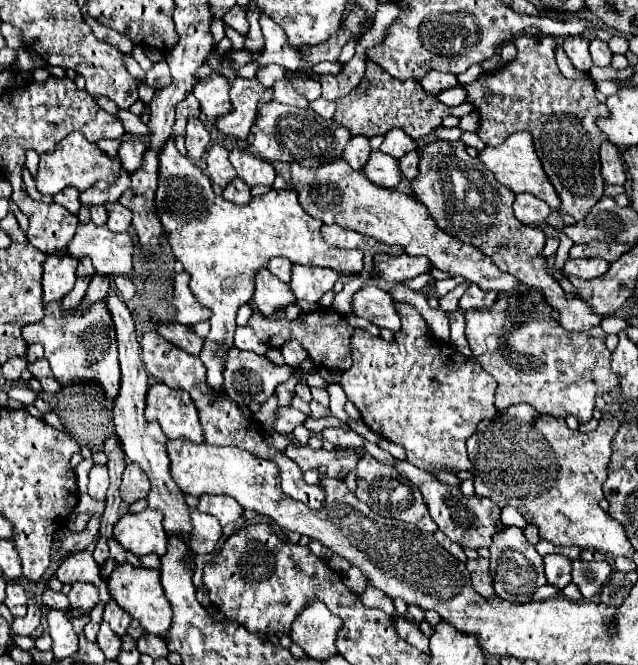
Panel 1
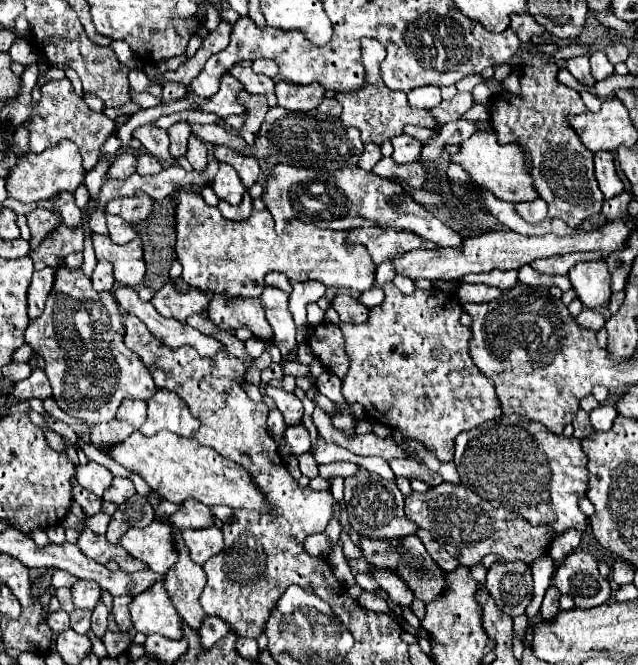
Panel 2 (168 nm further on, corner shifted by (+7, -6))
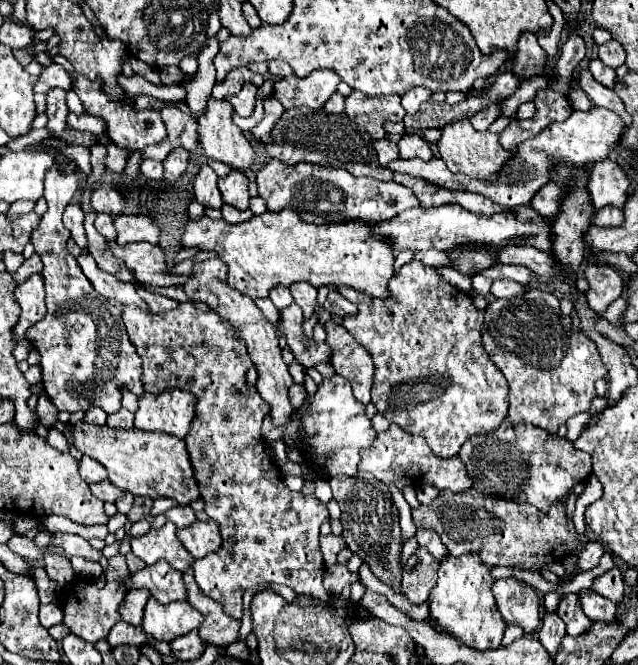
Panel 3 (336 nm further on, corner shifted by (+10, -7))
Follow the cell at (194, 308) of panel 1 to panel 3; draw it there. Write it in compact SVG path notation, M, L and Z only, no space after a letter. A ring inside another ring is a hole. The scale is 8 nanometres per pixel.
M137 286L137 292L139 292L139 296L149 304L149 308L153 310L153 314L167 312L167 310L173 310L173 308L179 306L177 300L167 298L167 296L161 296L161 294L155 294L155 292L149 292L149 290L143 288L143 286Z

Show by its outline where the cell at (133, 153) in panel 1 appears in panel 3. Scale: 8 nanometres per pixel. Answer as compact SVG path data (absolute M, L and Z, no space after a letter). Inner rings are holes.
M145 160L145 162L141 162L141 172L143 172L143 176L147 176L151 180L161 180L163 178L163 164L155 162L155 160Z

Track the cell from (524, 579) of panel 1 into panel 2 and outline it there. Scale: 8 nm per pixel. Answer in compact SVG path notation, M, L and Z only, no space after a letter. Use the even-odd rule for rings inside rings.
M522 561L492 565L486 577L486 589L496 605L510 617L518 617L532 601L532 571Z

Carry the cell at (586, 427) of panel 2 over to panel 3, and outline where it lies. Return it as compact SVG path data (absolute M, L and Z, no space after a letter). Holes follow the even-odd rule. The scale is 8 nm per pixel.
M581 412L581 414L577 414L577 416L573 416L573 418L569 418L567 420L567 438L573 442L573 440L577 440L579 438L579 434L585 430L585 426L589 424L589 412Z

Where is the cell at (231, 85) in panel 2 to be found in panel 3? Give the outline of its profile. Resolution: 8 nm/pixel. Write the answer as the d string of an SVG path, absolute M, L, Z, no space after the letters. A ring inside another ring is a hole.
M245 84L241 88L239 94L233 94L233 96L227 96L225 100L233 106L233 110L239 114L239 116L251 116L253 108L255 108L255 92L257 88L253 84Z

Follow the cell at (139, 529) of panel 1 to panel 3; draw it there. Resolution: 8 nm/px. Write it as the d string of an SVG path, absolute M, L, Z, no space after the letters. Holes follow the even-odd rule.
M167 522L163 528L151 528L151 532L143 534L143 536L135 536L131 540L131 550L145 564L155 564L157 560L167 560L175 570L183 572L195 560L181 546L175 532L177 532L177 526L173 522Z

